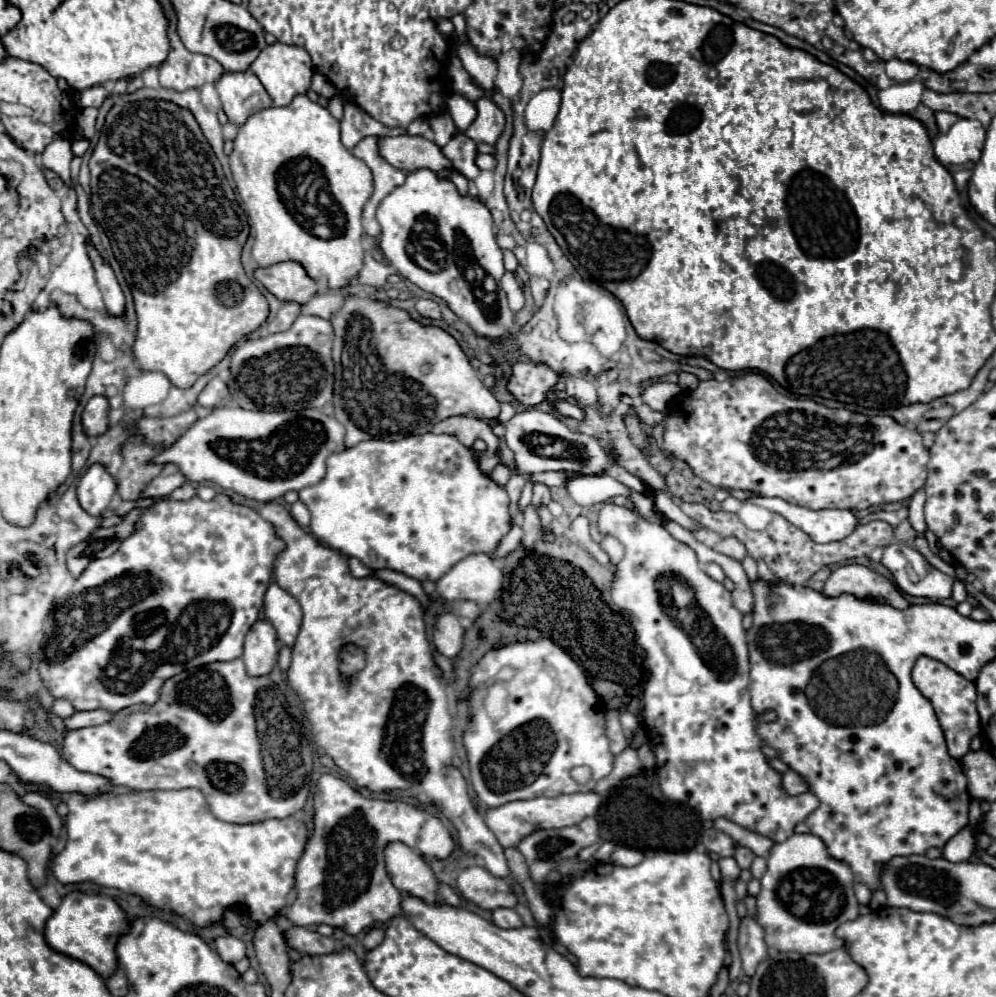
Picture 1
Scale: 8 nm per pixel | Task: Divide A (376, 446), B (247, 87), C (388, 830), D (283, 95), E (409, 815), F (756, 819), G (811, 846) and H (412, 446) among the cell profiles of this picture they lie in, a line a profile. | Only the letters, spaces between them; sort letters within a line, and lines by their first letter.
A H
B
C E
D
F
G

